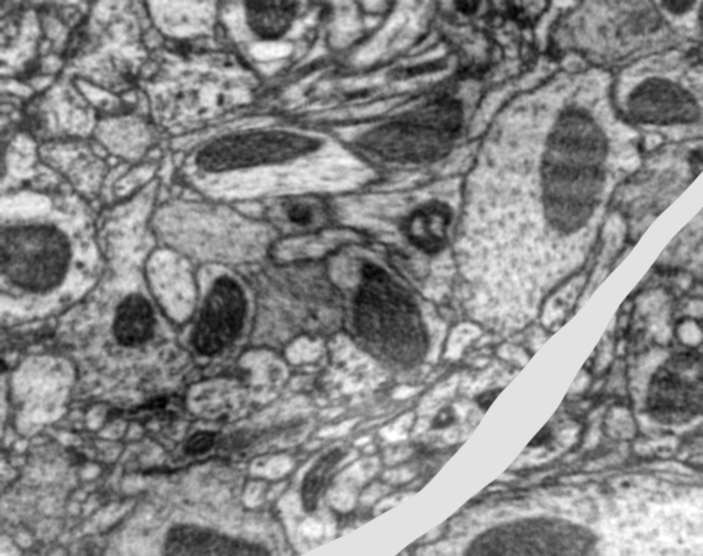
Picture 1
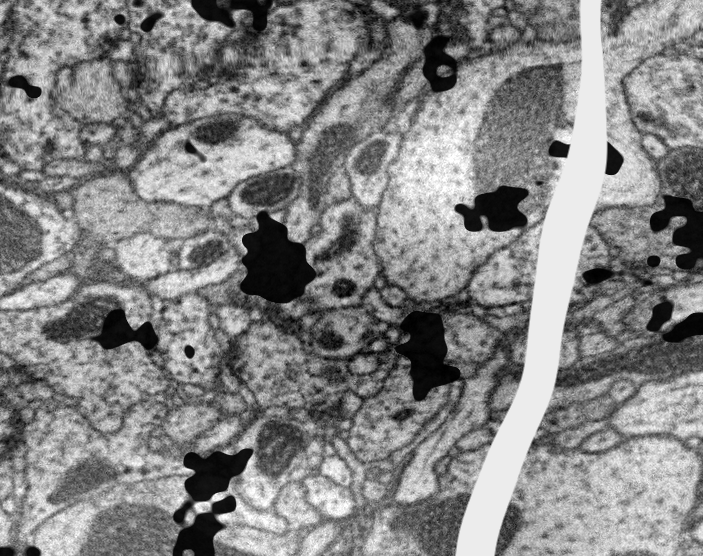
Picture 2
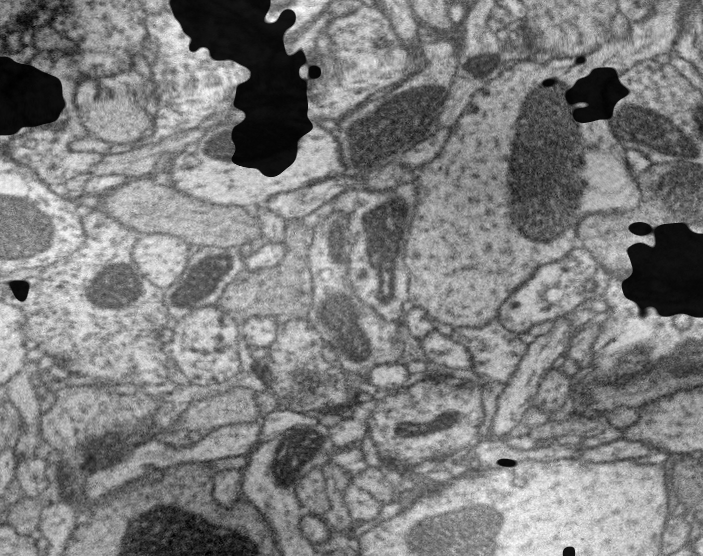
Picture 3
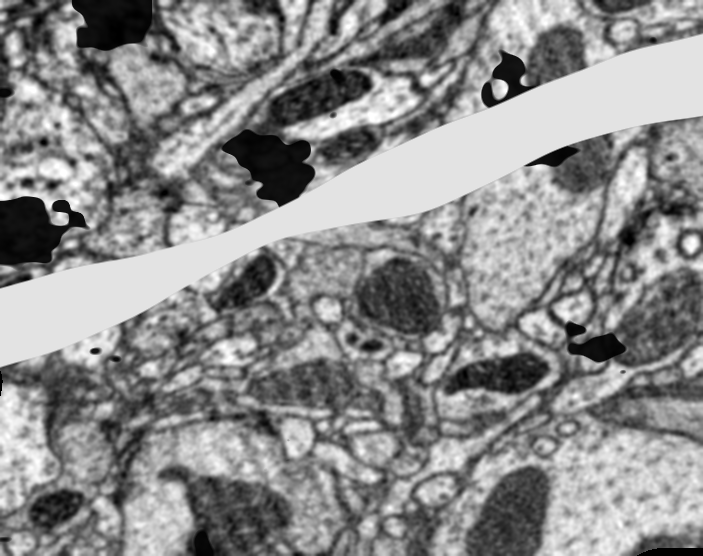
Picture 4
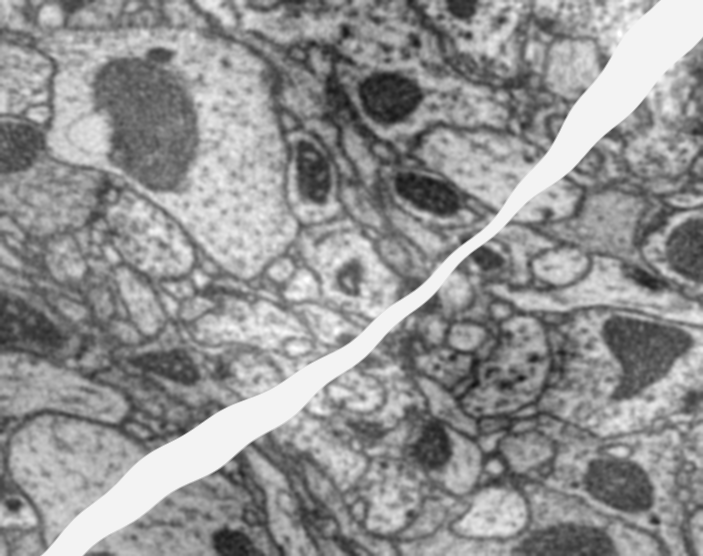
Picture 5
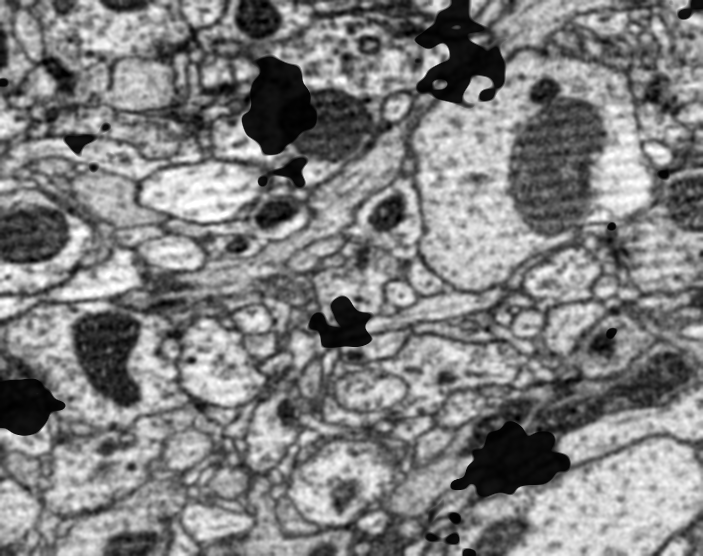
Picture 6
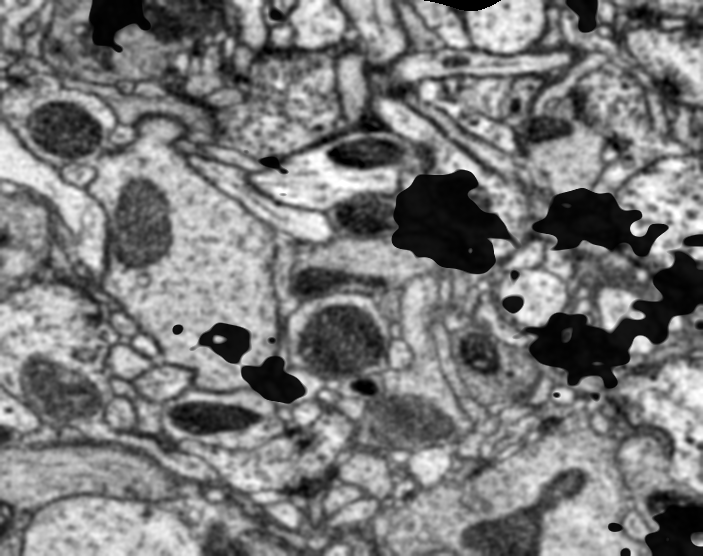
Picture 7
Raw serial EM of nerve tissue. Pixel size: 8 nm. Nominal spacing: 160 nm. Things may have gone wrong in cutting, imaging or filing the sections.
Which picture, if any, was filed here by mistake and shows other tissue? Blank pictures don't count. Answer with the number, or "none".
none

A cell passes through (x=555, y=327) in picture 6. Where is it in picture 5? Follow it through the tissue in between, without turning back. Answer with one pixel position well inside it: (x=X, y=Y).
(x=138, y=295)

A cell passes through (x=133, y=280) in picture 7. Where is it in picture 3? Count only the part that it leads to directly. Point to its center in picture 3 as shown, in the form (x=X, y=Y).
(x=531, y=153)

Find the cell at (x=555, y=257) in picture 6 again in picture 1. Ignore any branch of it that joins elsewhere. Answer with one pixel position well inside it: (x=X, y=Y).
(x=552, y=315)

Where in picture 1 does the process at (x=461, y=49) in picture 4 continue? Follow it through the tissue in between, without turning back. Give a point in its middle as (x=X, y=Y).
(x=461, y=161)

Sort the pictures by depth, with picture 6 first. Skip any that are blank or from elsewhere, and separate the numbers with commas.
6, 5, 2, 3, 1, 4, 7

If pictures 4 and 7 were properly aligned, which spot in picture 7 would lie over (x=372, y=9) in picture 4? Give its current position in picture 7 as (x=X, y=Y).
(x=338, y=81)

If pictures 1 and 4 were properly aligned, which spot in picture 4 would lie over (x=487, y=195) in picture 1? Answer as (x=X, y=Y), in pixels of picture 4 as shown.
(x=467, y=100)

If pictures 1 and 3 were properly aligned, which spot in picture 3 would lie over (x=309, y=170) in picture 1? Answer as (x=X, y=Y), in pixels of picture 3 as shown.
(x=324, y=161)

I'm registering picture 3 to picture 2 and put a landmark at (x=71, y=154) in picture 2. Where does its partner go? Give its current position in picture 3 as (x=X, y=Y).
(x=90, y=162)

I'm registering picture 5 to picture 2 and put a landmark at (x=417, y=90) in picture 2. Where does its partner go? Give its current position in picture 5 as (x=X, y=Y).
(x=258, y=72)

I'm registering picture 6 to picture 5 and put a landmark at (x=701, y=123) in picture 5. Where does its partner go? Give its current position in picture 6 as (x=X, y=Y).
(x=44, y=101)

